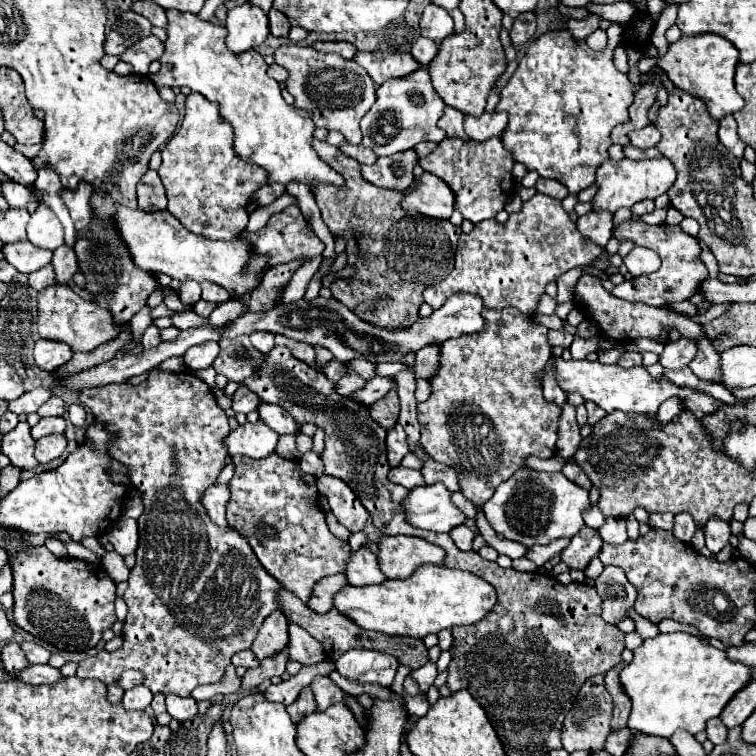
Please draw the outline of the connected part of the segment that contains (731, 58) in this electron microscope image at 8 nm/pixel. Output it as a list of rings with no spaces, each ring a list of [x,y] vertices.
[[[704,33],[704,35],[682,35],[676,43],[672,43],[666,51],[666,55],[660,58],[643,56],[637,63],[638,71],[649,71],[651,68],[662,67],[668,75],[668,79],[680,87],[682,91],[688,91],[690,95],[702,99],[706,103],[708,113],[718,121],[724,115],[730,115],[738,111],[744,105],[744,99],[738,95],[734,87],[734,71],[738,63],[738,49],[720,35]]]

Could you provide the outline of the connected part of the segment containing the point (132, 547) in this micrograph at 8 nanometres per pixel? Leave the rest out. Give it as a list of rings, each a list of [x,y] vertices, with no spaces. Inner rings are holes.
[[[126,515],[118,517],[112,523],[112,531],[108,531],[106,537],[114,545],[116,553],[132,555],[136,551],[136,547],[138,547],[138,525],[136,525],[136,519],[130,519]]]

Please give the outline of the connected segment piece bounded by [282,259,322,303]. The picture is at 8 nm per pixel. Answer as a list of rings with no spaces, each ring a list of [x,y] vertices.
[[[310,259],[306,261],[290,279],[286,291],[284,291],[284,297],[282,297],[282,303],[294,303],[296,299],[302,299],[304,297],[304,291],[312,279],[312,275],[320,269],[322,265],[322,259]]]

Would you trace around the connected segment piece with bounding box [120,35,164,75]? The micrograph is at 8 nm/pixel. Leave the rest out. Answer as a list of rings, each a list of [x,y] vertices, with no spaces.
[[[154,35],[140,39],[138,43],[134,43],[132,47],[128,47],[128,51],[124,51],[120,55],[120,61],[126,61],[134,67],[134,73],[138,75],[146,75],[148,73],[148,65],[158,59],[164,53],[164,43],[160,39],[156,39]]]

